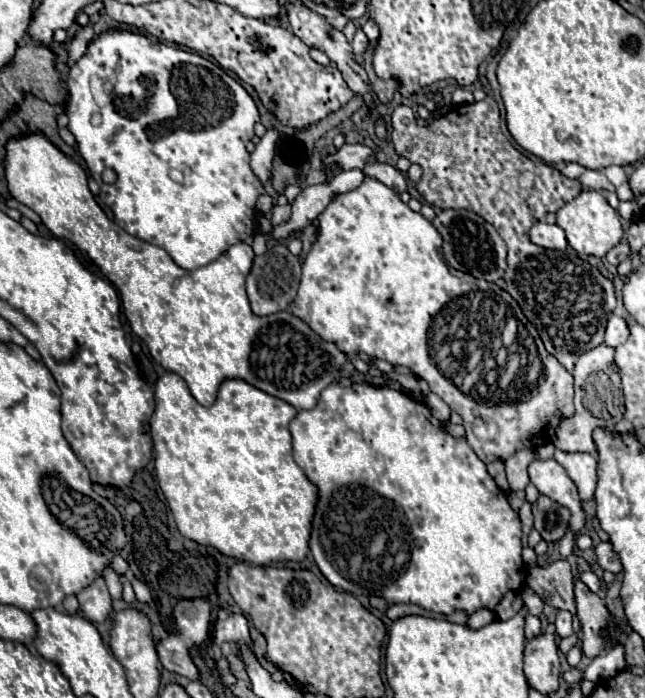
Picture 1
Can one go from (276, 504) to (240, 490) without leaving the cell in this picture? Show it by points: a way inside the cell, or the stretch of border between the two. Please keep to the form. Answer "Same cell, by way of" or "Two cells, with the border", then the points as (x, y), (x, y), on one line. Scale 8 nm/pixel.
Same cell, by way of (259, 496)

